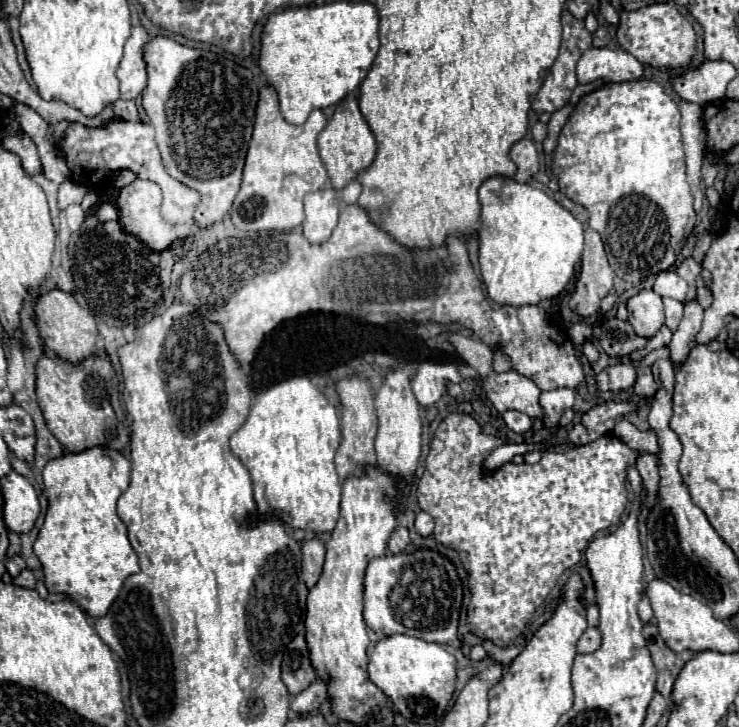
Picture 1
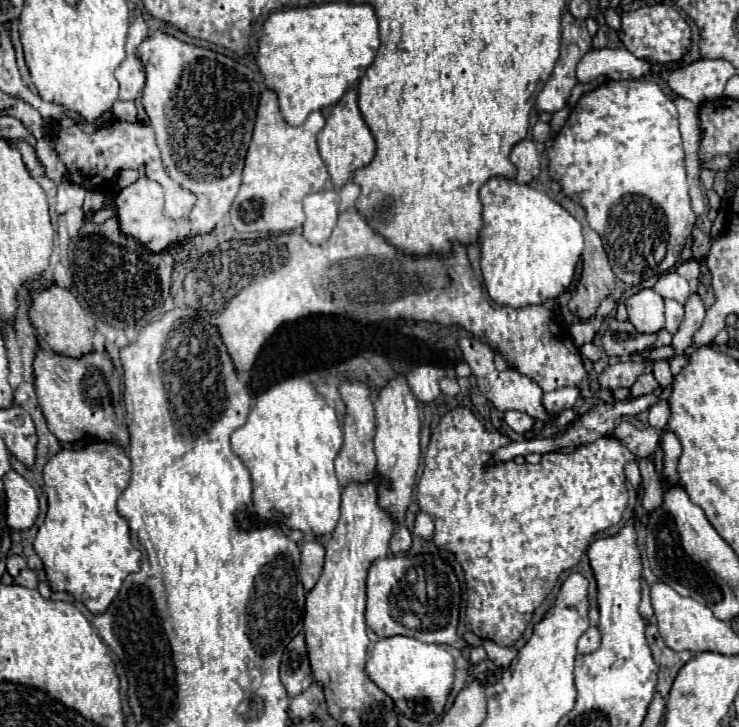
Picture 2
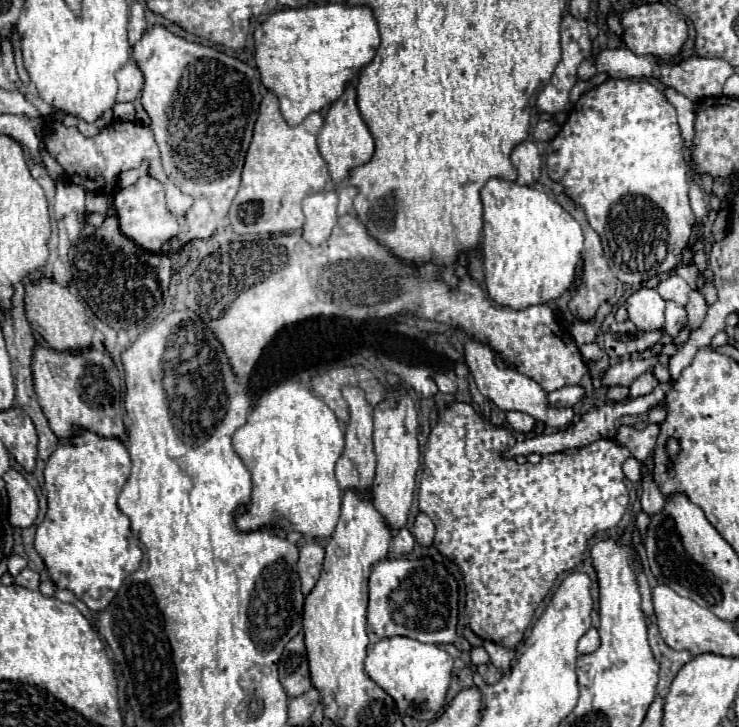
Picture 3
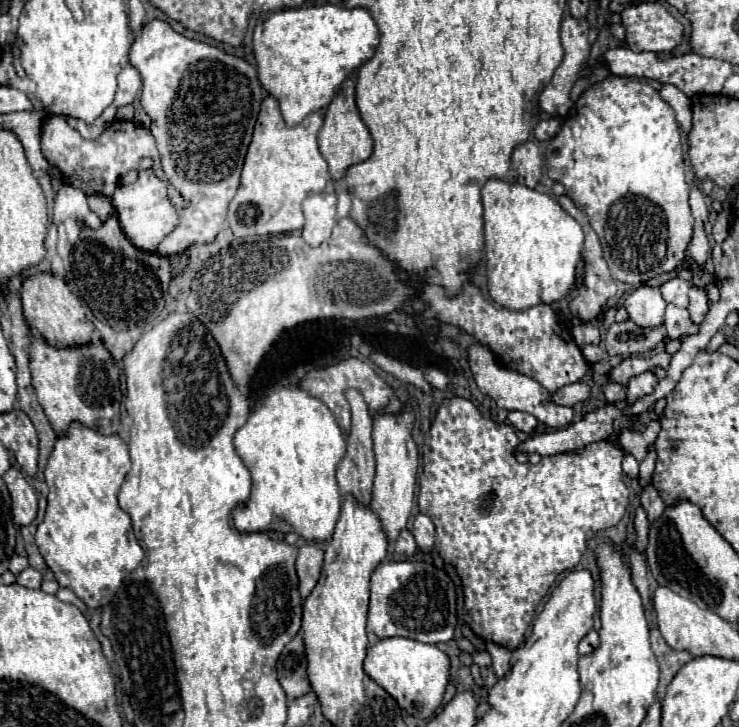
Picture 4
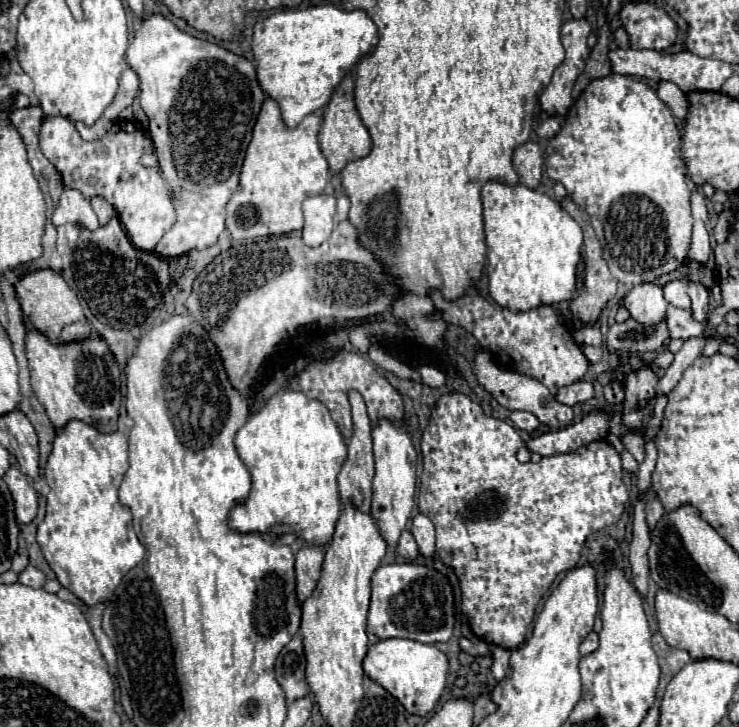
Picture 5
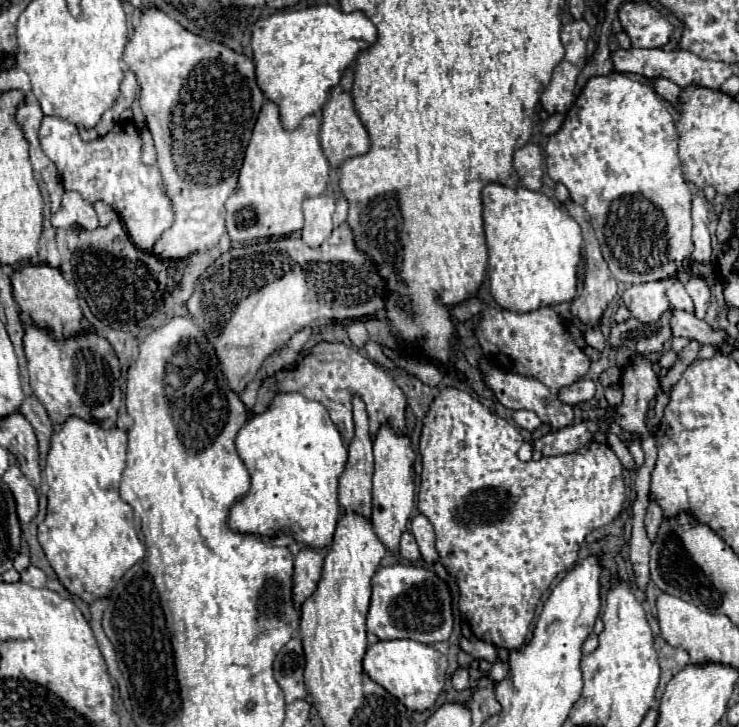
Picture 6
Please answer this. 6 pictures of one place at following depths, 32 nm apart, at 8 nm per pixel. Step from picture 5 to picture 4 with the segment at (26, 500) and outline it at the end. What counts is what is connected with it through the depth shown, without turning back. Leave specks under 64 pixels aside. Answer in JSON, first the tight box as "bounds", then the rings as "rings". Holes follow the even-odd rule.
{"bounds":[4,468,38,526],"rings":[[[10,468],[4,474],[4,482],[12,498],[12,522],[16,526],[30,526],[38,512],[38,497],[34,488],[26,482],[24,474],[16,468]]]}

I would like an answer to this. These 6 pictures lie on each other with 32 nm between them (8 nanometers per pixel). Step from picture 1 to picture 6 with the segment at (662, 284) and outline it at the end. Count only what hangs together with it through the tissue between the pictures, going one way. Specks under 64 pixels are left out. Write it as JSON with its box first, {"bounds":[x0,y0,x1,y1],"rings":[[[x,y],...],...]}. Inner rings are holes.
{"bounds":[666,282,694,312],"rings":[[[674,282],[668,290],[666,290],[666,298],[668,302],[674,306],[674,308],[680,308],[680,310],[686,310],[686,312],[692,312],[694,310],[694,304],[684,288],[682,282]]]}

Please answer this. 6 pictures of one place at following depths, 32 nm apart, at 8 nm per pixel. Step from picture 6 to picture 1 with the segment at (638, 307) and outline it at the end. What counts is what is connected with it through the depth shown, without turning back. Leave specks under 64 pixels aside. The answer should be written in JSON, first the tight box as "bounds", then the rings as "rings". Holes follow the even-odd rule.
{"bounds":[628,290,664,338],"rings":[[[642,290],[628,300],[628,314],[628,322],[632,324],[634,332],[642,338],[652,338],[664,324],[662,298],[652,290]]]}

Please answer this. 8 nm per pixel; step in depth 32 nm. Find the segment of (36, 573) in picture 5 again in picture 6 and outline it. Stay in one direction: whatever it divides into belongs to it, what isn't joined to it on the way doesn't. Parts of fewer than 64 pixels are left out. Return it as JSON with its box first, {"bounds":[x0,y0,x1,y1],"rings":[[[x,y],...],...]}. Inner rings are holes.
{"bounds":[20,566,46,588],"rings":[[[28,566],[28,568],[20,574],[20,580],[22,580],[24,584],[34,586],[34,588],[42,588],[42,586],[46,584],[46,574],[44,574],[40,568],[36,568],[36,566]]]}

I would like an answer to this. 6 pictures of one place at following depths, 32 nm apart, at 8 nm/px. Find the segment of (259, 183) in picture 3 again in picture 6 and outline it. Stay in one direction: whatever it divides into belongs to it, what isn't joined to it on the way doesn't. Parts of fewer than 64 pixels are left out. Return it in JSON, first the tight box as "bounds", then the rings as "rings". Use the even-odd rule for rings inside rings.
{"bounds":[226,102,328,240],"rings":[[[266,102],[258,114],[250,144],[244,154],[244,164],[240,168],[238,188],[236,192],[226,200],[226,230],[232,240],[254,240],[264,236],[286,236],[296,230],[302,230],[304,218],[302,218],[302,202],[304,198],[312,198],[324,192],[328,184],[328,160],[322,154],[320,142],[320,120],[312,114],[302,120],[302,124],[296,130],[284,130],[280,122],[280,114],[274,102]]]}

